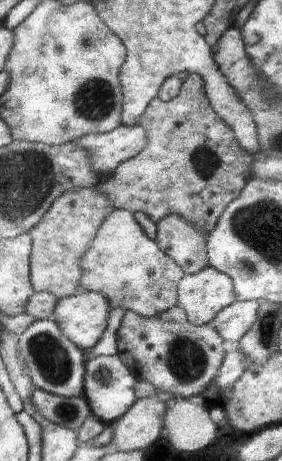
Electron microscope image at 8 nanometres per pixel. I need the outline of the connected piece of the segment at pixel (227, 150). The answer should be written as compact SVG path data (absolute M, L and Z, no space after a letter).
M190 73L181 84L178 96L169 101L163 101L160 97L151 100L138 122L146 131L147 141L143 150L124 160L110 179L96 186L108 194L116 209L124 209L132 214L143 212L155 223L168 215L176 215L206 236L218 226L223 212L250 182L254 160L252 154L238 143L232 127L215 111L207 95L203 77Z

